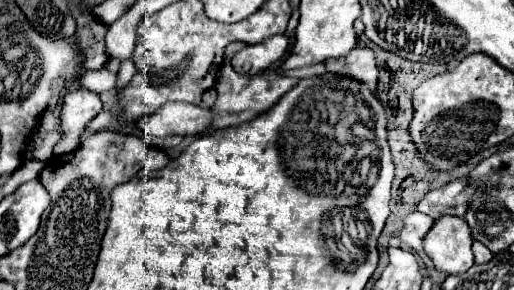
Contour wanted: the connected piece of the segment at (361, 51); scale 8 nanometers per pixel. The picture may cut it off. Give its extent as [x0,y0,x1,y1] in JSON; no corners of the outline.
[328,46,378,90]

